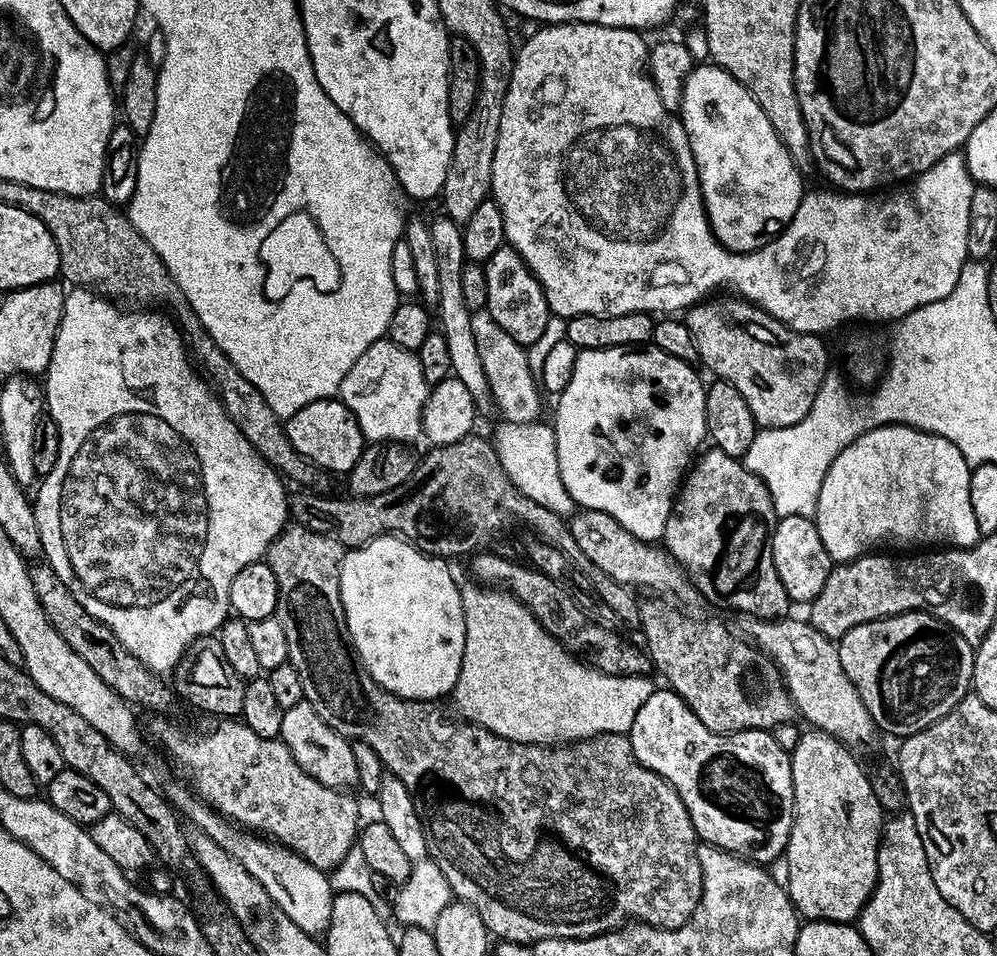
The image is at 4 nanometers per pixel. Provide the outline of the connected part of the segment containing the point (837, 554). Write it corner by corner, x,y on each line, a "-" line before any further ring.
905,424
871,428
845,446
826,470
814,517
822,546
826,546
828,557
833,562
853,560
873,550
883,549
880,548
883,544
974,546
981,535
970,506
971,473
972,468
966,458
962,458
962,450
958,450
954,442
946,442
946,438
935,436
933,432
907,428

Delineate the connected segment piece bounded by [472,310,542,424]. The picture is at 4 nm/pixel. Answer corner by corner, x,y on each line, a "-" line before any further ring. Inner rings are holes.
486,310
472,313
472,329
478,354
482,358
482,370
486,370
486,382
490,386
495,411
500,411
501,417
510,423
531,424
539,421
542,388
527,360
527,347
514,342
514,338
510,338
510,334
506,334
506,330
502,330
502,326
498,326
498,322
494,322

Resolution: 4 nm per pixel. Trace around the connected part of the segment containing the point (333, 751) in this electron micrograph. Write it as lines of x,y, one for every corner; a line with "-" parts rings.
305,699
298,702
298,706
290,706
284,710
279,739
283,740
294,754
302,770
306,770
306,774
310,774
318,782
331,788
356,784
356,763
350,741
332,729
318,714
318,710
310,706
308,700

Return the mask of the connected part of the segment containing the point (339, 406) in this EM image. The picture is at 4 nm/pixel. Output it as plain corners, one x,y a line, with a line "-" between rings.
338,398
310,402
310,406
302,406
298,414
287,417
284,429
294,450
298,450
298,454
302,454
329,474
351,472
365,455
366,441
362,430
352,411

